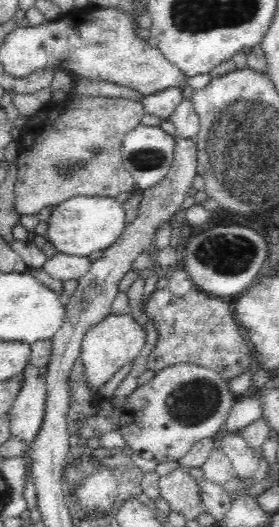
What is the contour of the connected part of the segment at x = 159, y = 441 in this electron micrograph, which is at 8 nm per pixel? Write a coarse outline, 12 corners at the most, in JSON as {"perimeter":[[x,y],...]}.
{"perimeter":[[195,364],[156,371],[118,419],[132,452],[177,461],[237,396]]}

